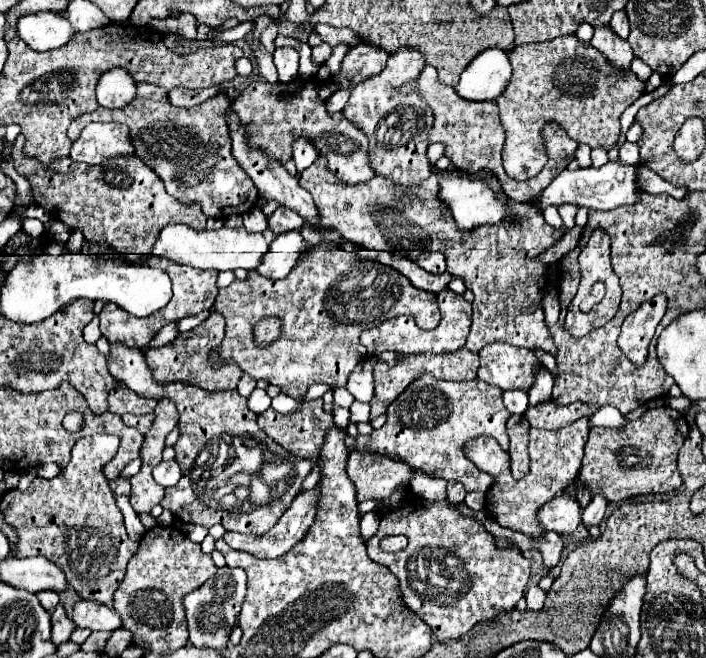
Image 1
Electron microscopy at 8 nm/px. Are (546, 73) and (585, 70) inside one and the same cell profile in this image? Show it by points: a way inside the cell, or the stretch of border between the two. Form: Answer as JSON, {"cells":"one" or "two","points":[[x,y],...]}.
{"cells":"one","points":[[566,71]]}

